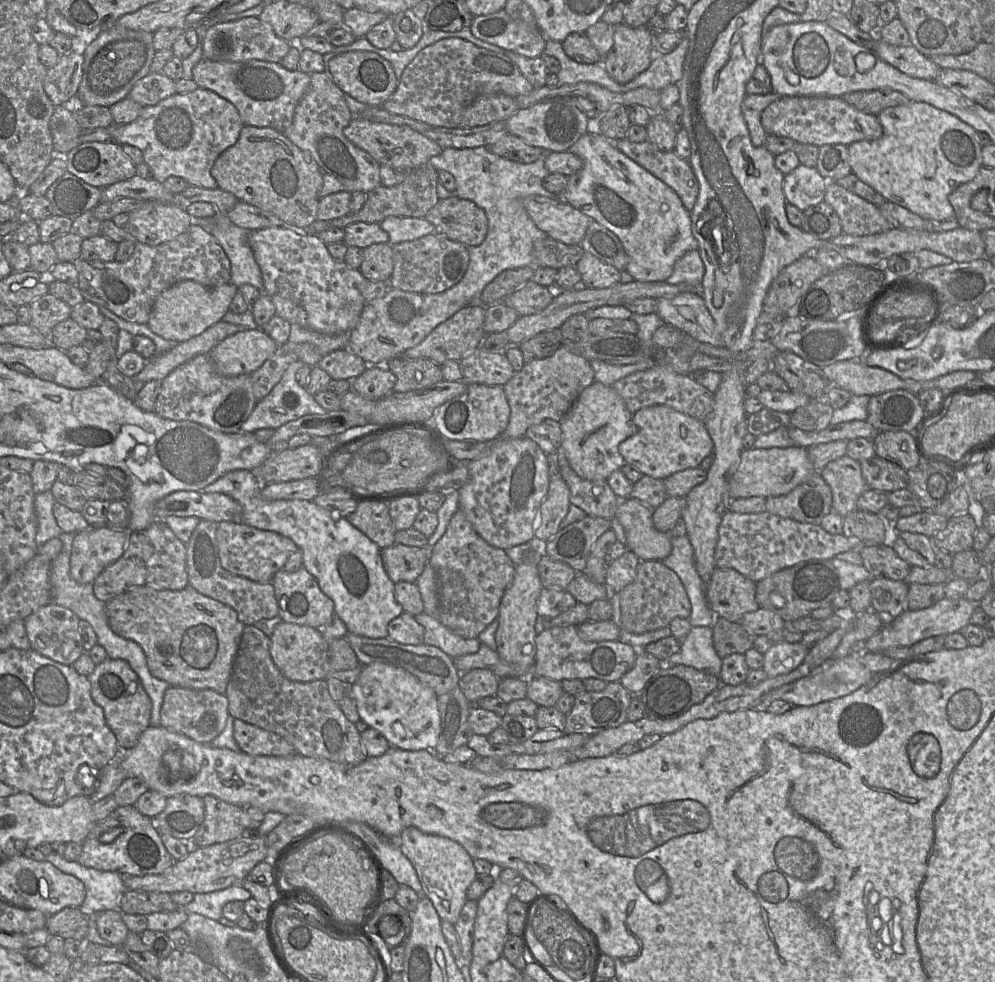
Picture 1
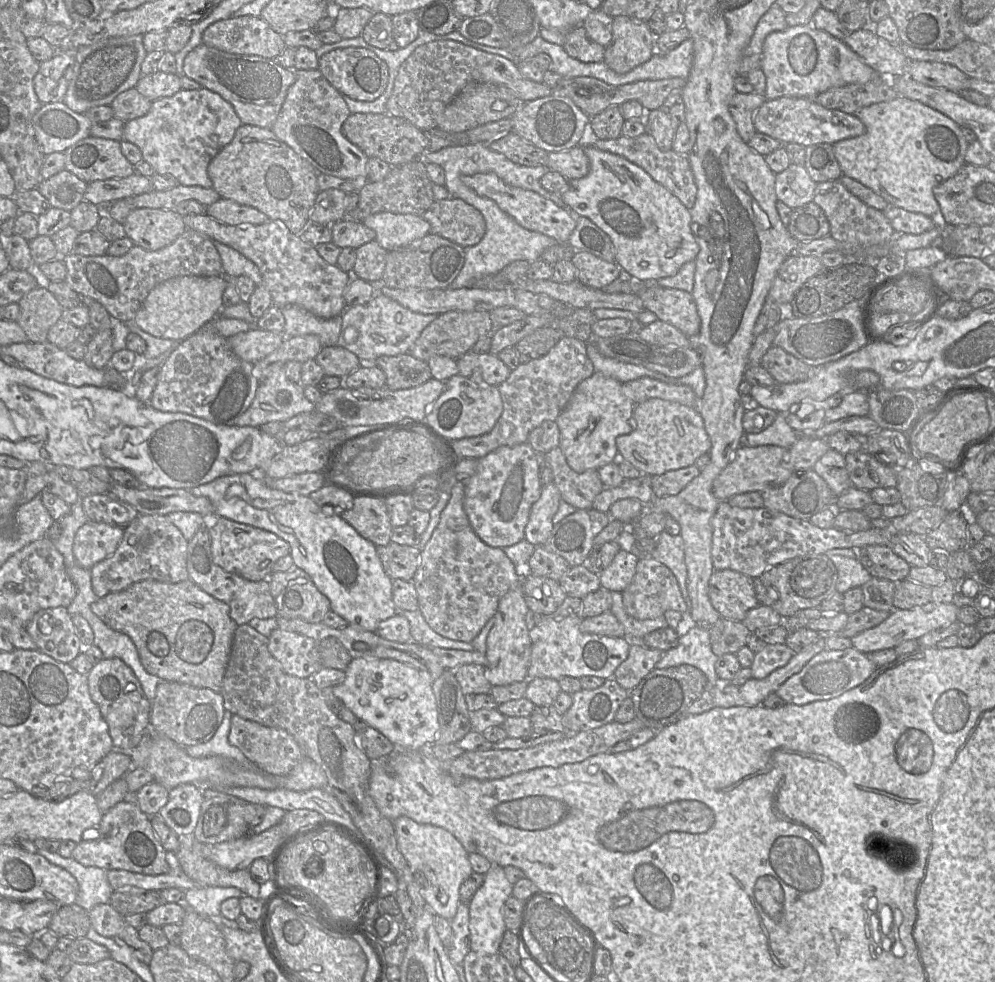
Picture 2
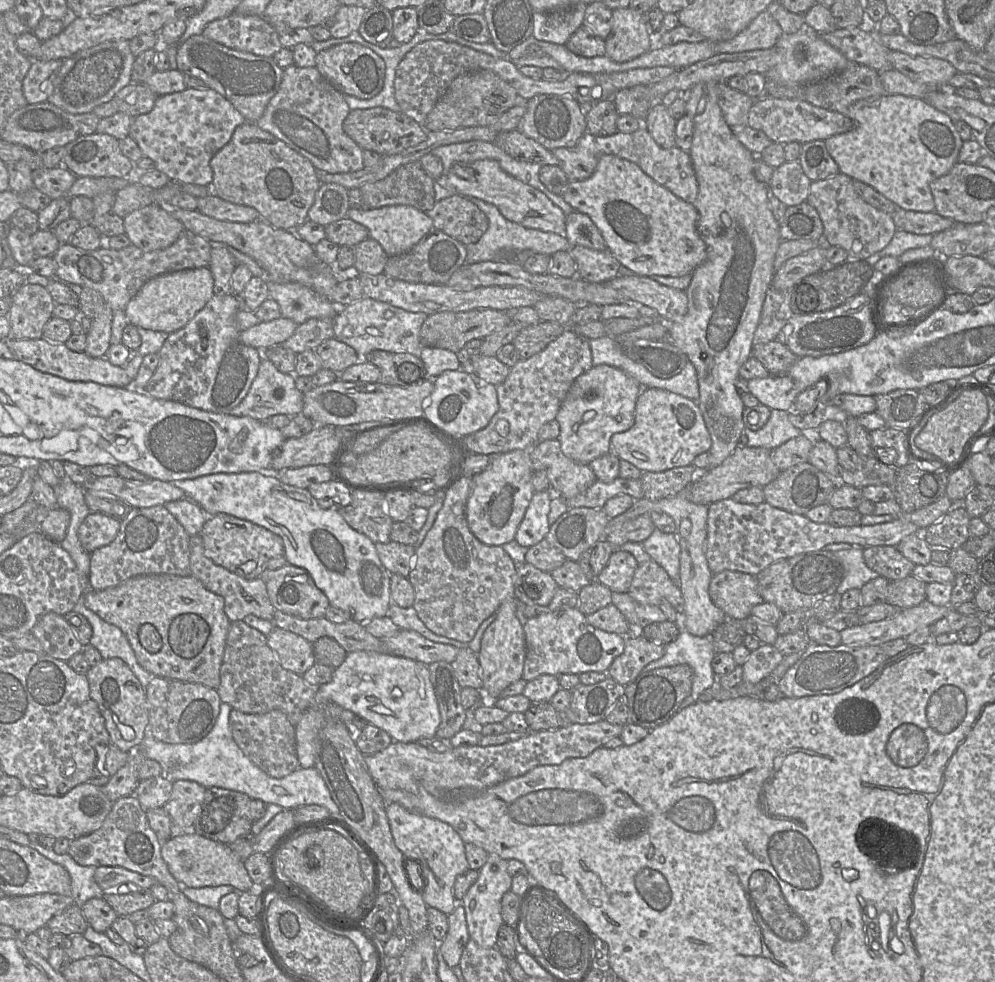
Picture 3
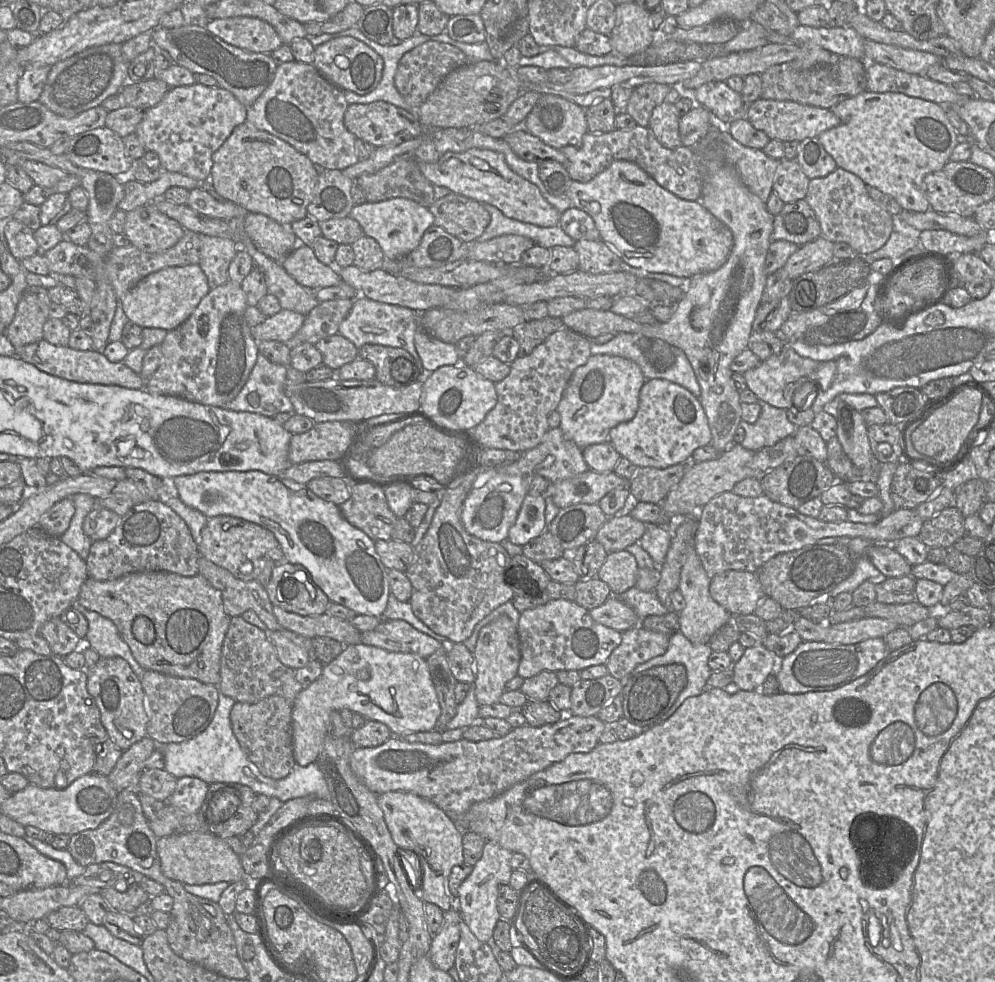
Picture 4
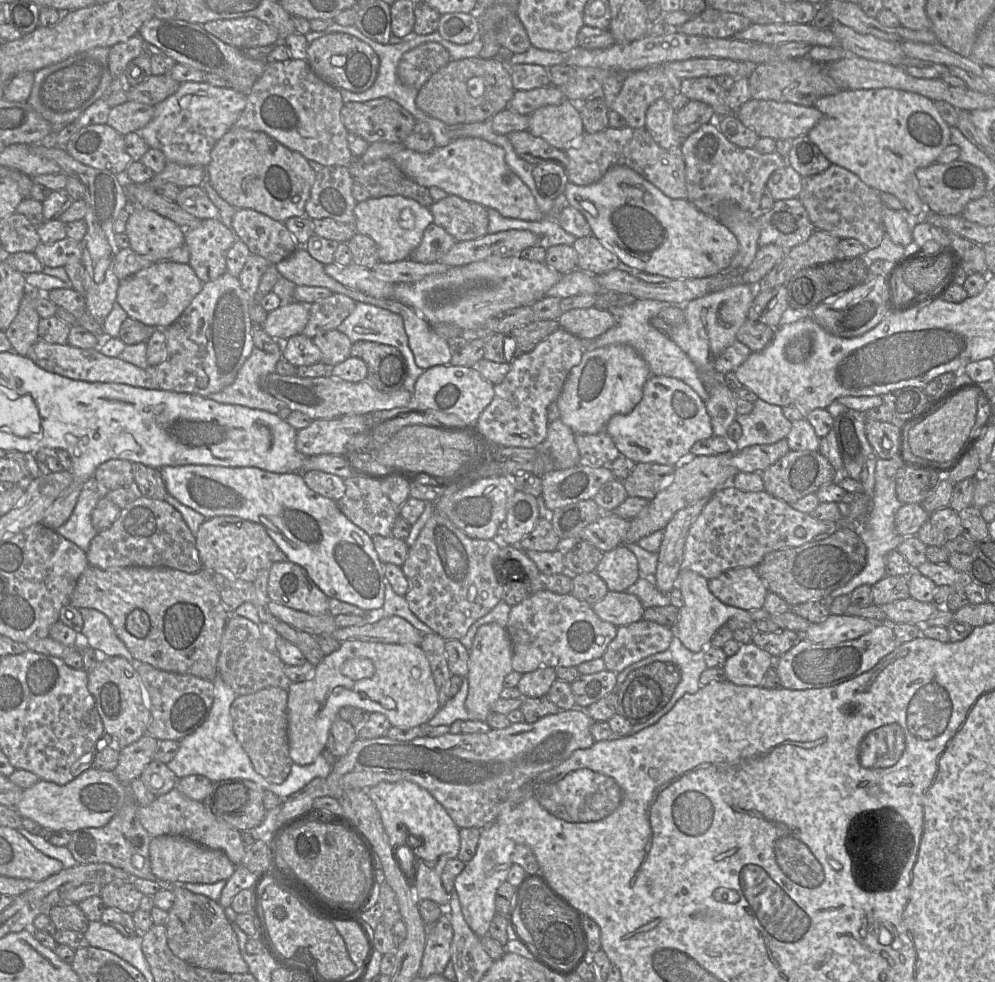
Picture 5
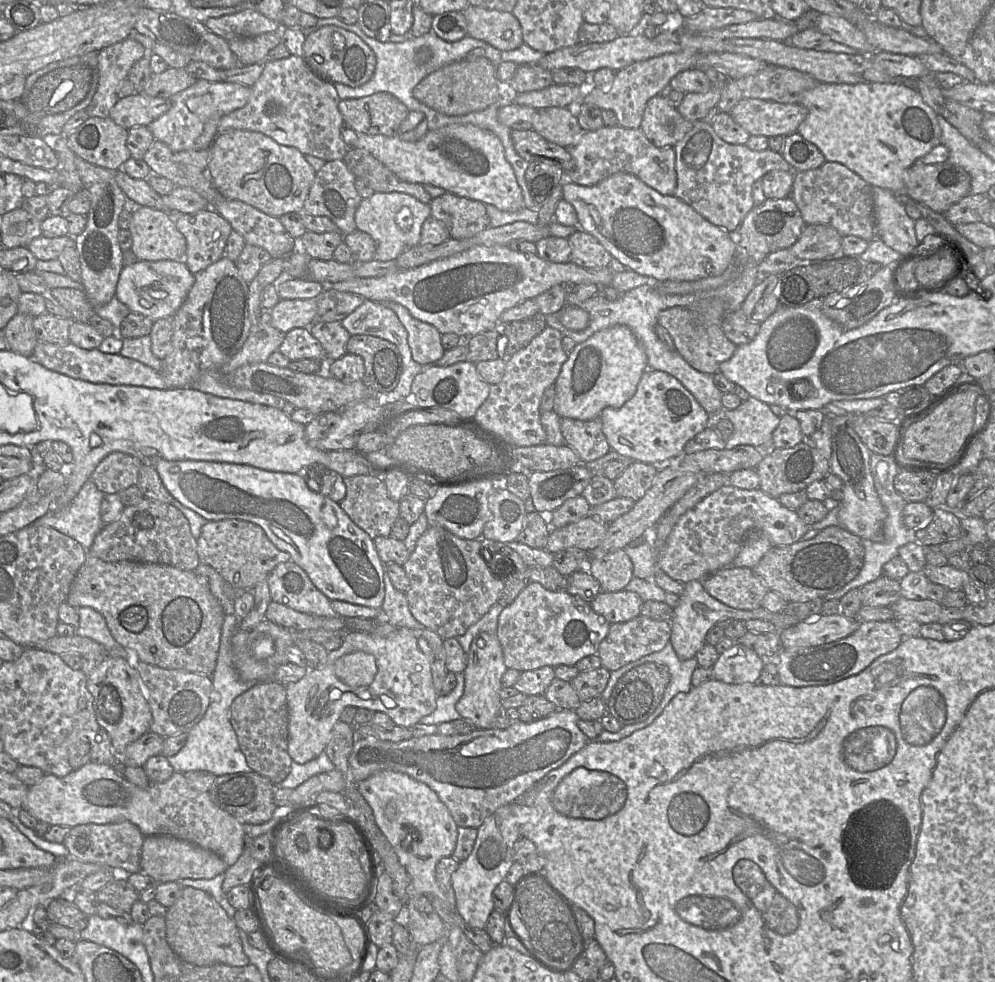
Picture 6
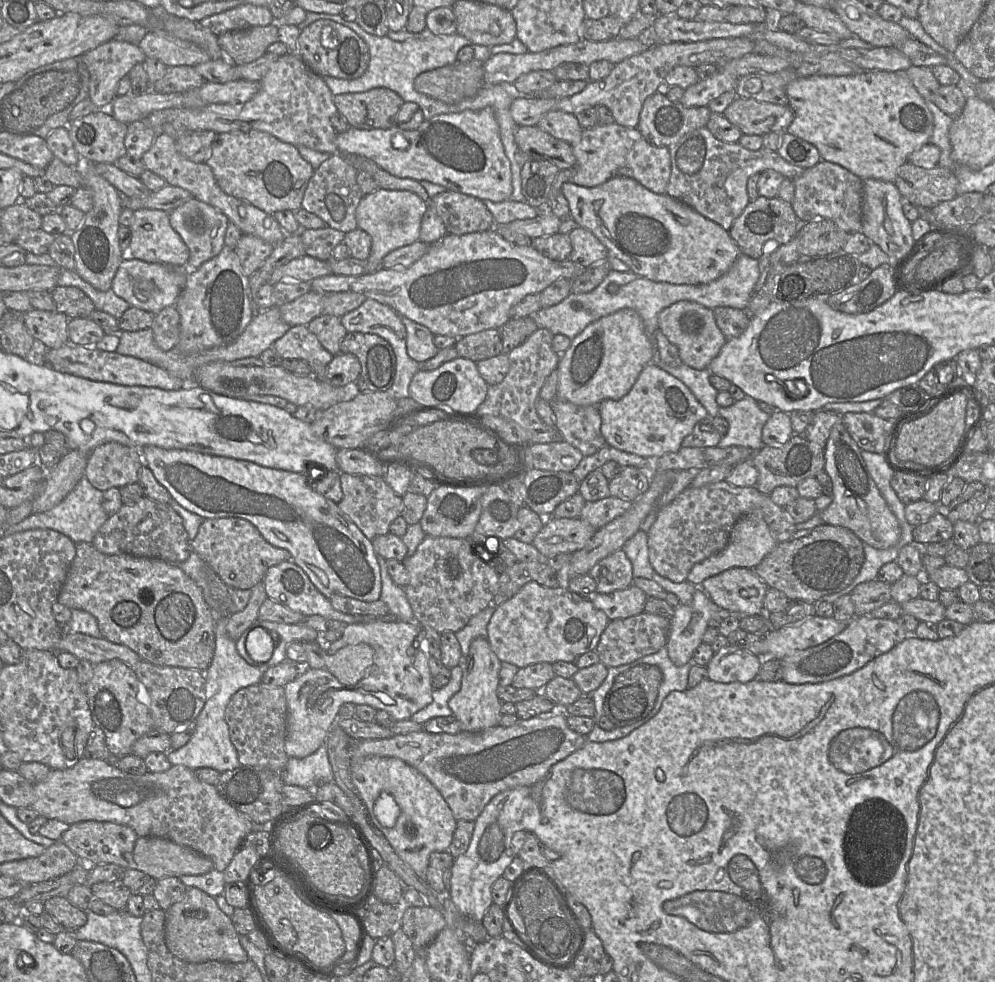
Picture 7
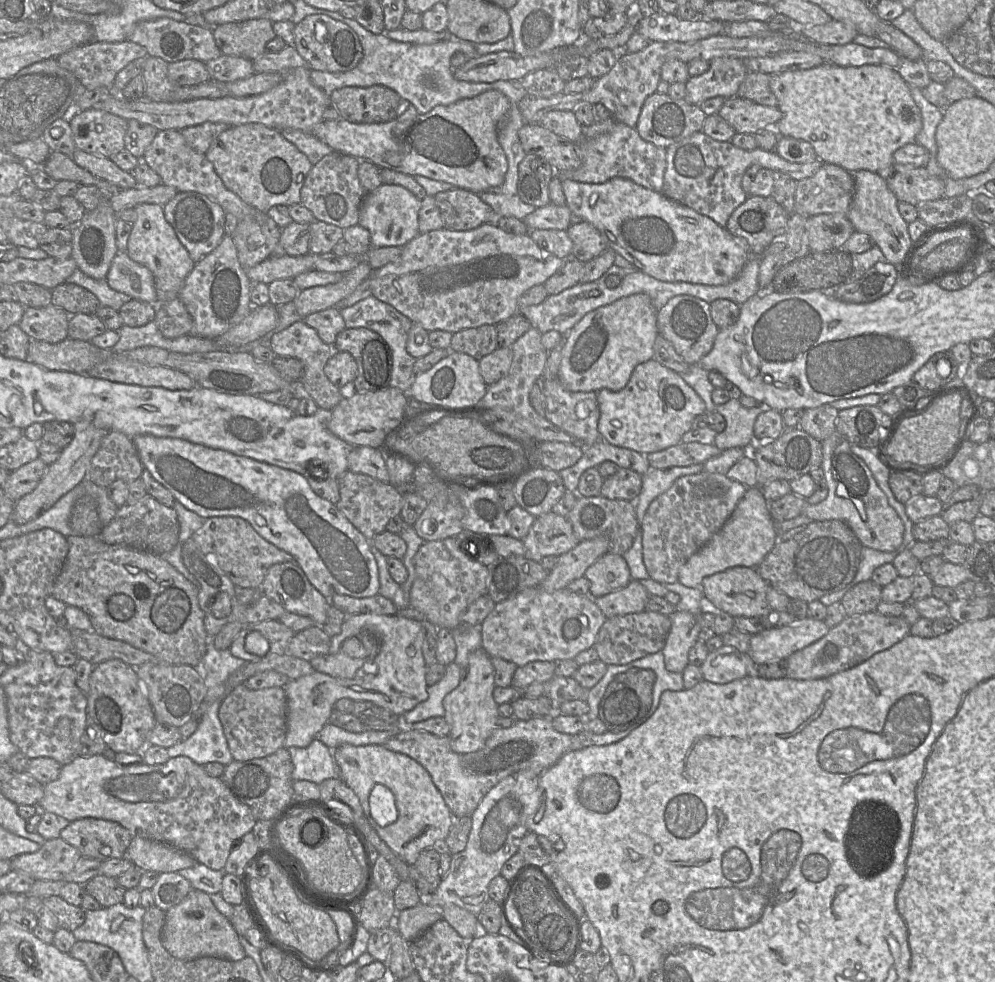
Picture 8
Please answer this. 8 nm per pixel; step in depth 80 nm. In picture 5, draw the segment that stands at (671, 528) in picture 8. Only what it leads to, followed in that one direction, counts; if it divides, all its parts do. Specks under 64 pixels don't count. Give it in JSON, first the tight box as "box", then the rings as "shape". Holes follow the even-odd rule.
{"box":[681,486,838,580],"shape":[[[726,486],[711,496],[691,525],[681,569],[691,570],[710,580],[731,568],[756,568],[770,552],[801,546],[811,542],[819,534],[832,533],[838,528],[835,522],[818,521],[764,490],[744,492],[733,486]]]}

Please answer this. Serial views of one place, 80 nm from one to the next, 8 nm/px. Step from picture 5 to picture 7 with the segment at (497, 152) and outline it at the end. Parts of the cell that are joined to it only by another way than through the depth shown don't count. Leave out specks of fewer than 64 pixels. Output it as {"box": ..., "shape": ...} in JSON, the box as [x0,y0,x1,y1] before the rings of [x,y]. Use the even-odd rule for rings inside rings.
{"box":[336,107,512,202],"shape":[[[491,107],[436,115],[430,119],[424,119],[416,129],[403,129],[397,125],[387,129],[349,127],[336,135],[336,145],[339,153],[362,155],[399,178],[426,180],[444,186],[447,190],[493,202],[509,200],[512,194],[510,161],[505,154],[499,125]]]}

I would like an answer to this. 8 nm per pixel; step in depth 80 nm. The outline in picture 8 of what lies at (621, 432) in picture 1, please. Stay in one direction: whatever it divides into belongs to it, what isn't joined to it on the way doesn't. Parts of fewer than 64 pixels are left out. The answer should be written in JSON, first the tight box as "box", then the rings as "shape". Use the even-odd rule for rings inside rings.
{"box":[558,293,658,392],"shape":[[[644,293],[622,297],[588,312],[564,335],[562,361],[558,379],[573,392],[598,392],[601,389],[622,390],[640,363],[654,356],[658,332],[658,311]]]}

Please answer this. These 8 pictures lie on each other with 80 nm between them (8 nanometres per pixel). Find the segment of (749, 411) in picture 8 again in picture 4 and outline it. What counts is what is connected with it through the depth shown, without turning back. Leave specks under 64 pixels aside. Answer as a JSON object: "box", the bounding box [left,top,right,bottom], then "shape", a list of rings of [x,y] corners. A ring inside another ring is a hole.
{"box":[739,400,798,452],"shape":[[[762,400],[759,401],[759,405],[761,412],[755,423],[750,424],[744,420],[739,423],[745,431],[742,447],[754,452],[793,436],[798,428],[788,420],[787,410],[771,406]]]}

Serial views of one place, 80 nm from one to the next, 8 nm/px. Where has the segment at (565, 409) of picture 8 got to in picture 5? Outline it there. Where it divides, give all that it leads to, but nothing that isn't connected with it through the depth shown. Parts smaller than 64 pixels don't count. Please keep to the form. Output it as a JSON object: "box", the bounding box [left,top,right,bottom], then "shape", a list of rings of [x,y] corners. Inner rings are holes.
{"box":[575,430,622,466],"shape":[[[605,430],[597,434],[575,434],[575,442],[581,456],[580,464],[609,466],[622,455]]]}

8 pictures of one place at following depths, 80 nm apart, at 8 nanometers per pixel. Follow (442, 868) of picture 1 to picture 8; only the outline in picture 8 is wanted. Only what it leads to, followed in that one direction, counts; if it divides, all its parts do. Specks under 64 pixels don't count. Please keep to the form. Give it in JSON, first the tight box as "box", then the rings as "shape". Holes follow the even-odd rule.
{"box":[332,744,455,865],"shape":[[[342,744],[332,751],[339,778],[358,796],[370,825],[408,865],[422,850],[447,838],[455,817],[421,764],[384,745]]]}

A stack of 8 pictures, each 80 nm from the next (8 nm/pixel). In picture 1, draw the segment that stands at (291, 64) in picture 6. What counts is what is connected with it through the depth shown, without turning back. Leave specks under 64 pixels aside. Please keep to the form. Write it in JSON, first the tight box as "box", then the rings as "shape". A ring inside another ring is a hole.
{"box":[284,71,381,193],"shape":[[[325,71],[314,72],[310,73],[309,88],[298,102],[293,121],[284,134],[308,153],[324,173],[341,182],[346,191],[367,193],[381,185],[380,164],[343,135],[344,127],[353,117],[345,102],[344,92]]]}

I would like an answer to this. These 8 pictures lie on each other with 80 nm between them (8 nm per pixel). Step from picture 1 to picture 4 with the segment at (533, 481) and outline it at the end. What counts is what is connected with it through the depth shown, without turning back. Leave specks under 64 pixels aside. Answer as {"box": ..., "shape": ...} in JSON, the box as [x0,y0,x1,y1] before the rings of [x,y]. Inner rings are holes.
{"box":[462,475,527,543],"shape":[[[496,475],[468,494],[463,504],[462,524],[471,535],[485,541],[500,543],[508,538],[509,529],[515,523],[527,494],[522,476]]]}

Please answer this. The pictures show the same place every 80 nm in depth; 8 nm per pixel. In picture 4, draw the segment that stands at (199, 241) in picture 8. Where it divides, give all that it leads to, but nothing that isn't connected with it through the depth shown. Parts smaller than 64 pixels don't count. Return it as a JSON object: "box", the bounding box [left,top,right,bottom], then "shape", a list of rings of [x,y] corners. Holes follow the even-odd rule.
{"box":[199,234,240,289],"shape":[[[200,234],[201,248],[199,266],[205,273],[210,289],[228,282],[228,269],[240,249],[233,238]]]}

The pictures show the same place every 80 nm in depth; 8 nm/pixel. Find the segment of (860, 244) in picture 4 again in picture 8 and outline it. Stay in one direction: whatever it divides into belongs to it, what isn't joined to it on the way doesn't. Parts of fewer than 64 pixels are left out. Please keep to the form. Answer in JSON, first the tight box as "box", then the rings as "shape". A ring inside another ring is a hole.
{"box":[794,163,854,218],"shape":[[[824,163],[813,176],[797,181],[794,213],[806,218],[826,213],[847,216],[854,192],[852,173]]]}

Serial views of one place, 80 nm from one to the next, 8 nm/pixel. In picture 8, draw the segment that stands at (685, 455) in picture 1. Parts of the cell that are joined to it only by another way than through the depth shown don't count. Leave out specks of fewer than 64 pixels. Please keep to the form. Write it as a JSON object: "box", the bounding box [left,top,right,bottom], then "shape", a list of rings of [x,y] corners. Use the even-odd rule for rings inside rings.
{"box":[597,358,706,454],"shape":[[[653,358],[635,367],[622,390],[601,389],[597,392],[597,400],[601,437],[612,445],[641,454],[658,452],[679,444],[682,436],[691,429],[694,419],[706,412],[704,401],[680,374]]]}

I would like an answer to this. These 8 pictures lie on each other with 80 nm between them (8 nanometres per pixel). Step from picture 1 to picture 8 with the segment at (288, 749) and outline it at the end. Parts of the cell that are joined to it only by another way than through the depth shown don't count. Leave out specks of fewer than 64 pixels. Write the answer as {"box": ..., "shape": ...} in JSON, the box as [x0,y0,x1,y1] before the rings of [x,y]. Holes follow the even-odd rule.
{"box":[218,684,287,761],"shape":[[[240,684],[222,699],[218,716],[235,761],[263,758],[284,747],[287,731],[287,697],[284,687],[249,689]]]}

